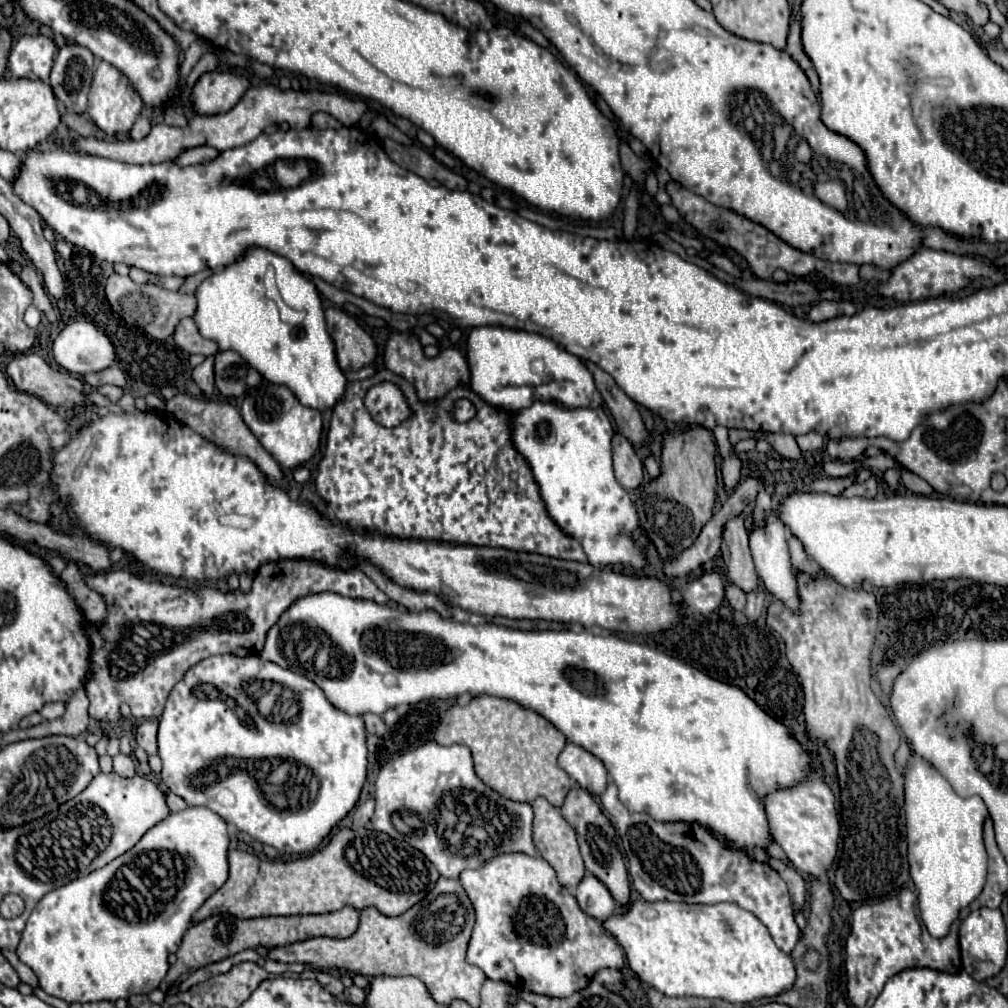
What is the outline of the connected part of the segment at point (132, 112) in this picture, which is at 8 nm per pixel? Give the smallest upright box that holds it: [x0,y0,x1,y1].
[88,61,142,133]

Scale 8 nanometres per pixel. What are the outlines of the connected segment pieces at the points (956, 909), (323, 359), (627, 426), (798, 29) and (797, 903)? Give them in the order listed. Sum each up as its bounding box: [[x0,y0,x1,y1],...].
[[904,753,988,939],[194,249,348,411],[586,363,650,449],[786,19,812,71],[774,861,808,911]]

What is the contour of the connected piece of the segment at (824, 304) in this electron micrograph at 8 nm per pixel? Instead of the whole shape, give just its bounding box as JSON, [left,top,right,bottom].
[808,301,856,321]

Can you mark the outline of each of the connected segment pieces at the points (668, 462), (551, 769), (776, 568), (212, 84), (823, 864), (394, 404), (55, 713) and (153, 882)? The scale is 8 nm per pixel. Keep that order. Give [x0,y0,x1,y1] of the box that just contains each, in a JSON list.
[[632,427,718,559],[436,695,570,807],[750,513,800,611],[190,71,248,115],[764,773,840,877],[366,383,410,427],[40,701,66,719],[16,807,228,1003]]

